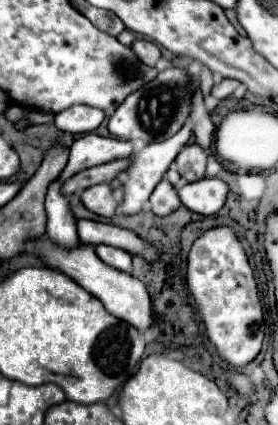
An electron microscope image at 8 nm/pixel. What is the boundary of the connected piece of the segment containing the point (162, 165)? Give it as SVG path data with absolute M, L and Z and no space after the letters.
M185 126L181 132L171 136L169 140L163 140L159 144L149 144L141 152L133 154L133 164L127 170L125 178L125 200L123 206L117 208L121 214L137 214L143 210L145 202L149 200L151 192L175 160L175 156L181 152L181 148L189 142L191 128Z

